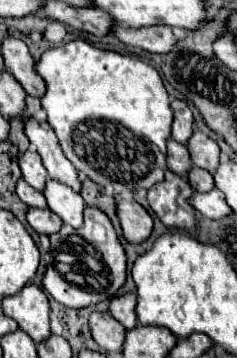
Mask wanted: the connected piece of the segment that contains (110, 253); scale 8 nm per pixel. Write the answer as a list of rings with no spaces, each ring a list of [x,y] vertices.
[[[85,209],[85,223],[79,229],[63,225],[59,233],[51,235],[51,265],[45,271],[43,287],[45,291],[65,307],[83,309],[97,305],[105,299],[115,297],[115,293],[125,283],[125,249],[117,239],[117,233],[109,221],[109,217],[97,209]]]

